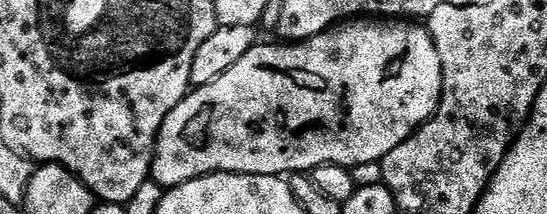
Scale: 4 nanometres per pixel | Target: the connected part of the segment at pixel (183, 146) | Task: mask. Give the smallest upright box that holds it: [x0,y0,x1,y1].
[151,20,444,188]

